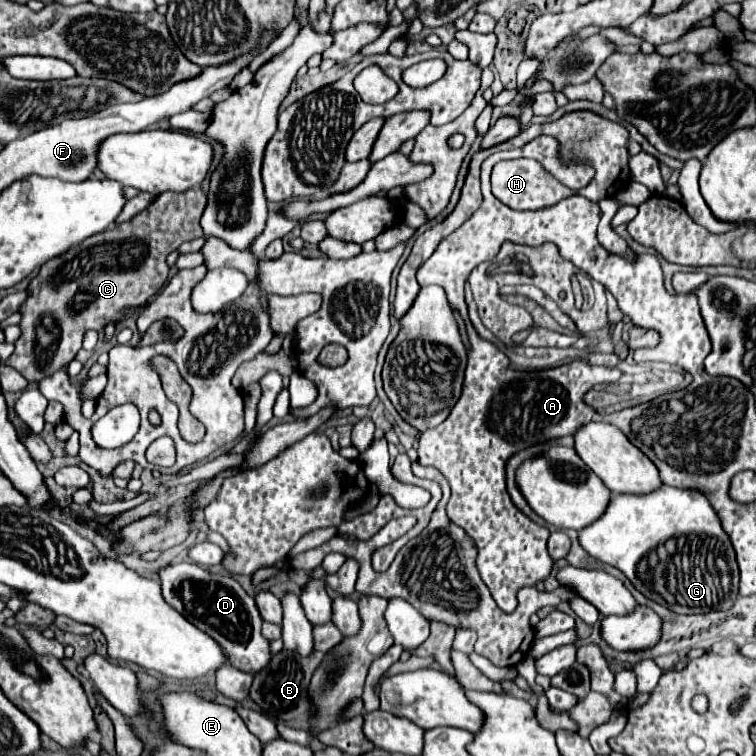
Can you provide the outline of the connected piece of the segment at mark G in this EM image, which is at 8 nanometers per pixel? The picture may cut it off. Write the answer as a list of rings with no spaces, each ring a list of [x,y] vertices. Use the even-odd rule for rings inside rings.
[[[662,486],[646,496],[616,494],[594,524],[580,530],[582,548],[618,568],[646,598],[680,614],[728,610],[738,598],[738,562],[716,510],[698,490]]]

